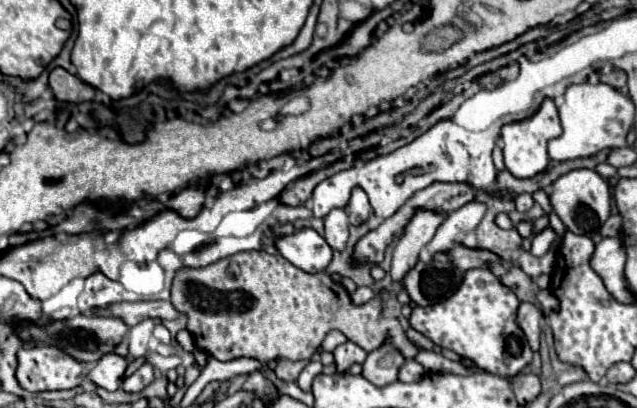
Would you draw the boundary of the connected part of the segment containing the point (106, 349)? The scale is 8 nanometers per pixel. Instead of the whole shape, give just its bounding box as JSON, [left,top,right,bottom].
[20,315,128,363]

